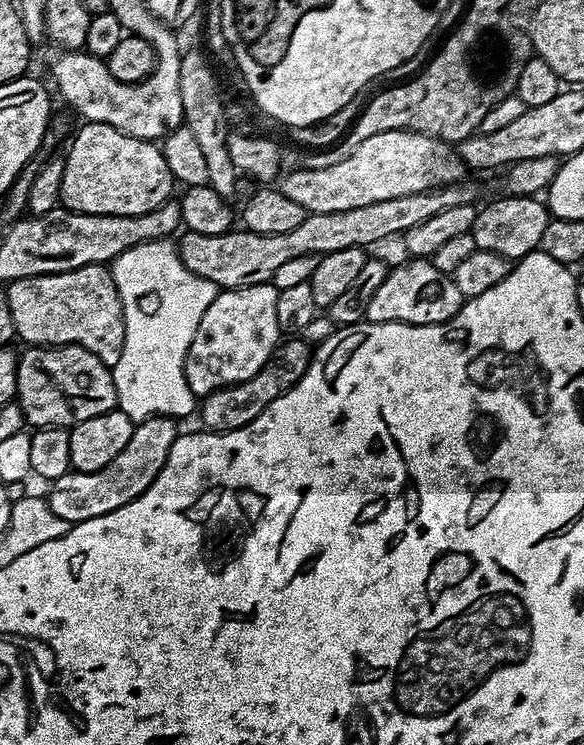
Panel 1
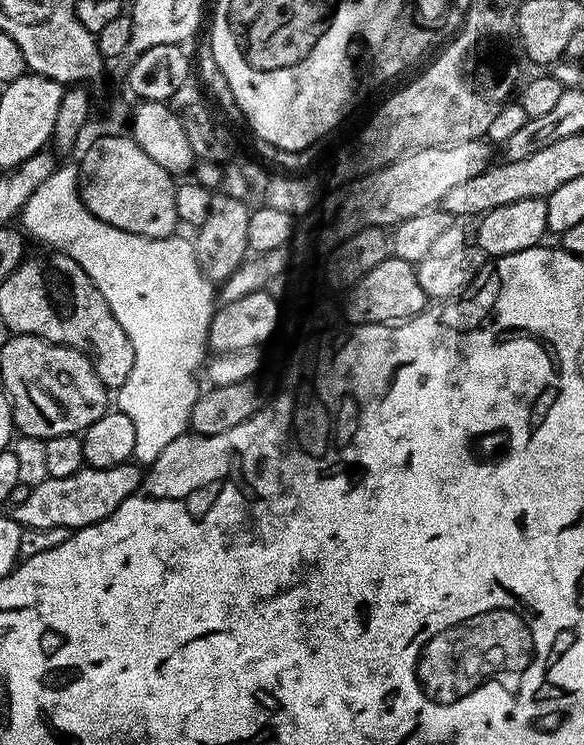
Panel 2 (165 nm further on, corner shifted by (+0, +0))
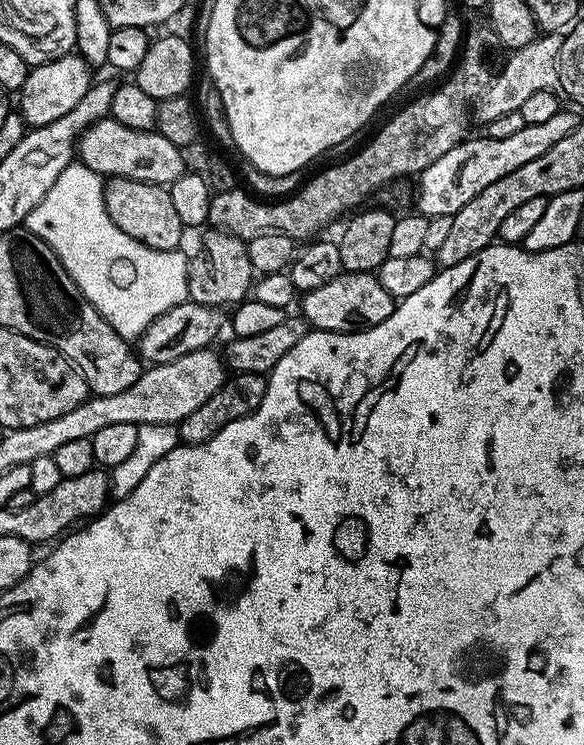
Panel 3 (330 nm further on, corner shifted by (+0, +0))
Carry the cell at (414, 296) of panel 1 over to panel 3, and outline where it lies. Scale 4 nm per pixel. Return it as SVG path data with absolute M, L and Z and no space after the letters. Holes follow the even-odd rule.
M343 271L338 278L334 278L334 282L326 282L326 286L318 286L318 290L303 293L298 308L313 329L321 332L359 332L361 328L373 328L386 322L396 305L397 301L386 294L385 287L375 274Z

